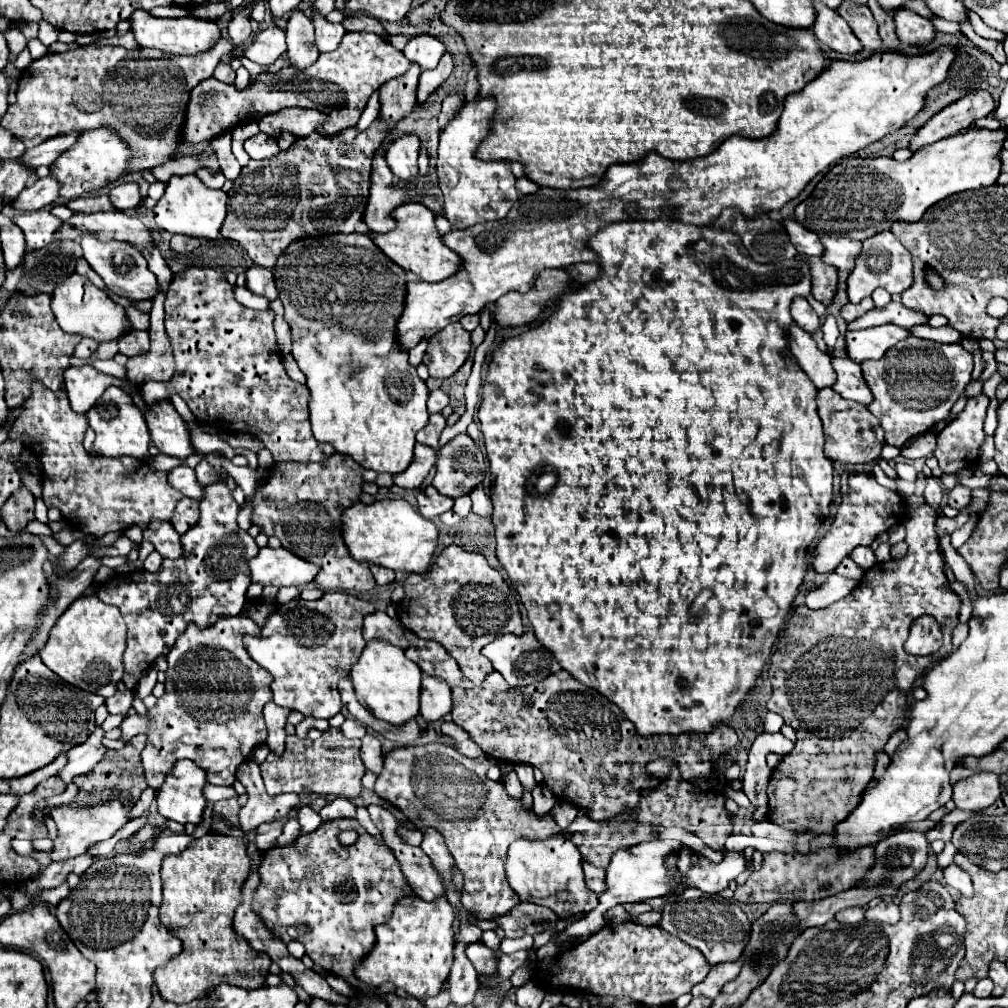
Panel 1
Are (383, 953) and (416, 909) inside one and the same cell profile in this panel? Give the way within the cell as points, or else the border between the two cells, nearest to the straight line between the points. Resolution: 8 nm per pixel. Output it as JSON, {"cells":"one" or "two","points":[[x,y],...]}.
{"cells":"one","points":[[390,949],[406,939]]}

